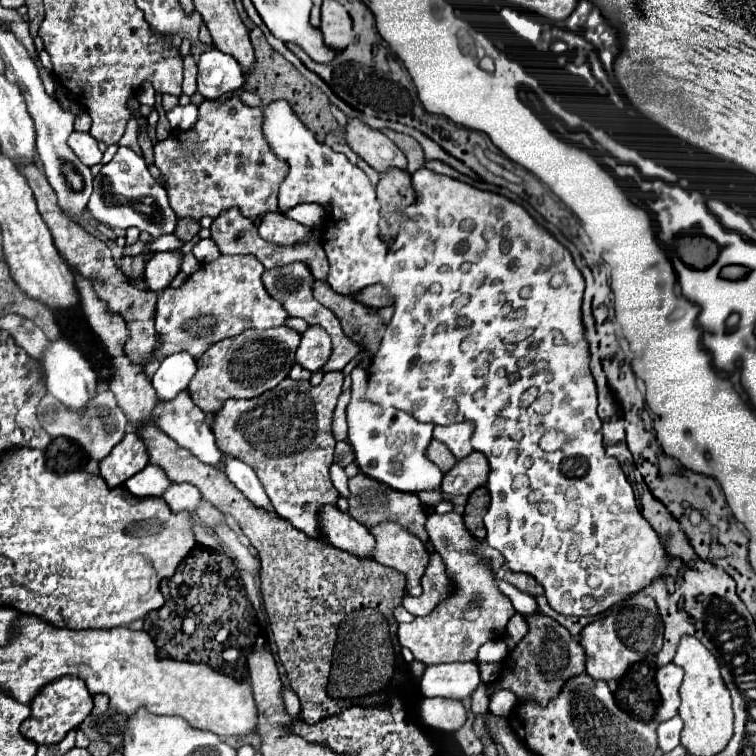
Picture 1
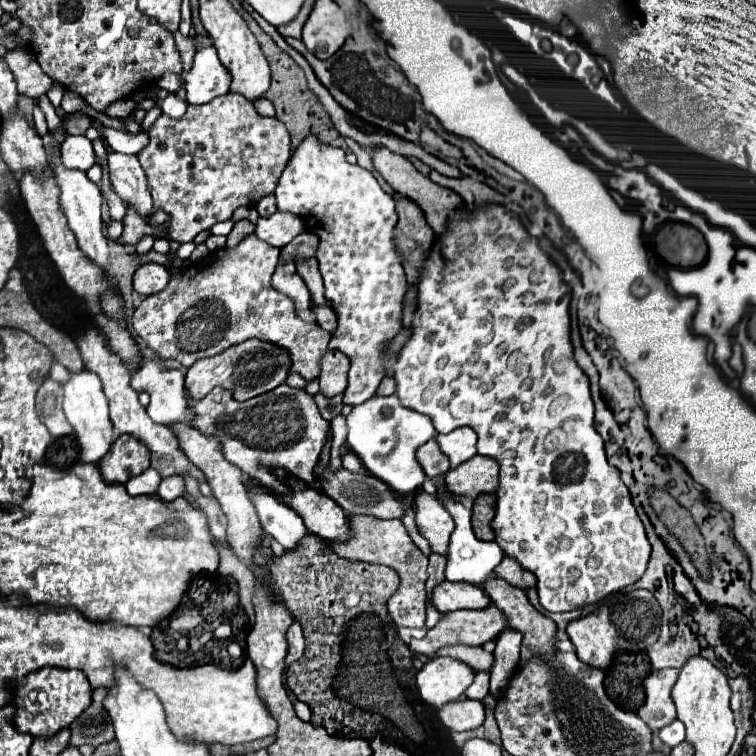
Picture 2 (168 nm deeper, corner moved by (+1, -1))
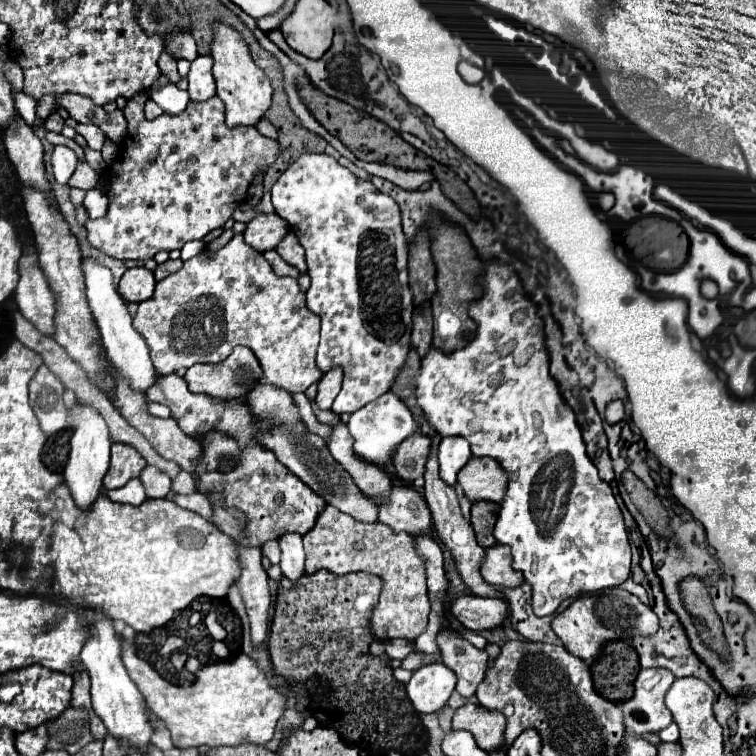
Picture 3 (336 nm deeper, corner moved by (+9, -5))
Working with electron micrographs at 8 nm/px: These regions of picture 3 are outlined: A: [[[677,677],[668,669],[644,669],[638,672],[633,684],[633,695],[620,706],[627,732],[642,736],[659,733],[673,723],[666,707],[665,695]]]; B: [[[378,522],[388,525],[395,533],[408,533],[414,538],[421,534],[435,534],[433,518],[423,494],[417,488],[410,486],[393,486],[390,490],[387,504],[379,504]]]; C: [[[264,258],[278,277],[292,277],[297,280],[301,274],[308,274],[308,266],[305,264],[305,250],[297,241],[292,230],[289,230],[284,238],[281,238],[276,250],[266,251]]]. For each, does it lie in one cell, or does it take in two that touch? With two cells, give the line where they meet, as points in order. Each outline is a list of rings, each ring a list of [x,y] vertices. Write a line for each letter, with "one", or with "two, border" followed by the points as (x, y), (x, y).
A: one
B: one
C: two, border (274, 250), (288, 263), (300, 274)

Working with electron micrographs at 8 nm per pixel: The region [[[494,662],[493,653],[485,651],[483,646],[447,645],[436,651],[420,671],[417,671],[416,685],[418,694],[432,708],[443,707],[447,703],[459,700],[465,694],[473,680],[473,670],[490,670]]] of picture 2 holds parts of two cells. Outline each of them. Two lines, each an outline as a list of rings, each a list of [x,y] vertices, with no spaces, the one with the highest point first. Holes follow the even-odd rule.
[[[447,645],[436,651],[434,658],[448,656],[466,663],[473,670],[490,670],[494,662],[493,653],[485,651],[483,646],[463,645]]]
[[[448,656],[430,658],[416,675],[418,694],[432,708],[459,700],[472,680],[473,669]]]

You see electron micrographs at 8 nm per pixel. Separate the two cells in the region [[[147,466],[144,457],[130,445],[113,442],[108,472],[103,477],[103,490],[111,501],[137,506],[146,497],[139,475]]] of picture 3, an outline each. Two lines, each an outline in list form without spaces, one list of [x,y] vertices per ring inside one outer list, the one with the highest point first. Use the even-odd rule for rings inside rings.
[[[113,442],[108,472],[103,477],[103,490],[123,487],[128,481],[139,478],[146,466],[144,457],[132,446]]]
[[[134,478],[133,480],[128,481],[123,487],[105,490],[105,493],[108,494],[111,501],[126,505],[137,506],[147,499],[144,485],[142,485],[140,478]]]

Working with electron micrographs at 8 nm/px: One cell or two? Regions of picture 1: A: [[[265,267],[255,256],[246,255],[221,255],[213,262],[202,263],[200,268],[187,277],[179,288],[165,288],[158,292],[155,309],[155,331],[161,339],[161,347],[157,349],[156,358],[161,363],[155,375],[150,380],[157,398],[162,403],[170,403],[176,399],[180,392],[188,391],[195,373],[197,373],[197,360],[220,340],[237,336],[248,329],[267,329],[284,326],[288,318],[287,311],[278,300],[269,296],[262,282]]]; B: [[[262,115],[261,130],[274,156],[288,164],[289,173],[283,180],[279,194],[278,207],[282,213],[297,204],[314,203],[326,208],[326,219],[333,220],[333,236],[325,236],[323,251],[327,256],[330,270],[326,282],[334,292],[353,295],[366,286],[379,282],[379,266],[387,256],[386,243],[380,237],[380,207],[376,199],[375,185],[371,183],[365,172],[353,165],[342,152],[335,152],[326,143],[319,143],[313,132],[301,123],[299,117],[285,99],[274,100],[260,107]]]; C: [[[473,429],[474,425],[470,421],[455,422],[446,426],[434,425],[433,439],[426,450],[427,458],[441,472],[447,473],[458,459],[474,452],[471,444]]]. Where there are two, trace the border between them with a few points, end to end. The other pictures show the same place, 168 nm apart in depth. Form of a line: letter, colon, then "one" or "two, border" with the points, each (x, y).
A: two, border (197, 359), (190, 352), (180, 350), (169, 353), (161, 361)
B: one
C: two, border (433, 439), (438, 439), (444, 443), (458, 458)

